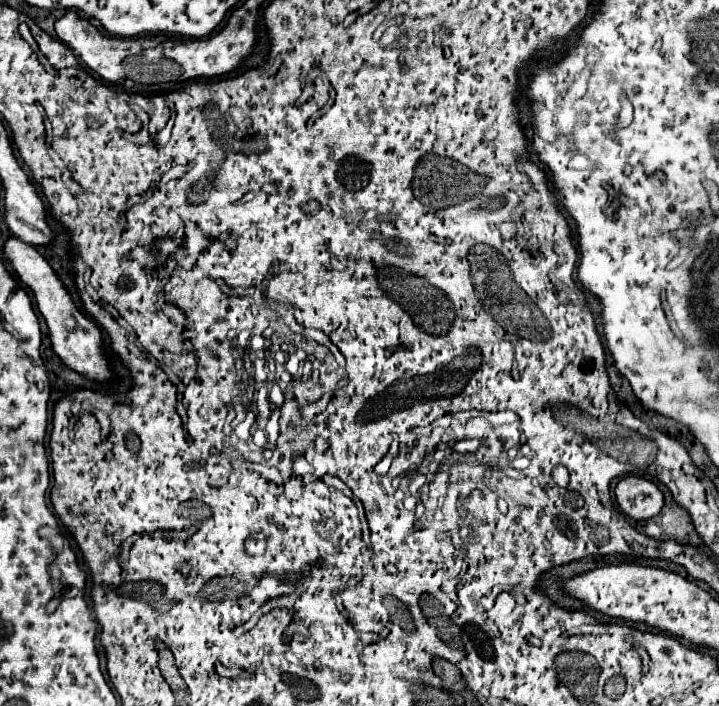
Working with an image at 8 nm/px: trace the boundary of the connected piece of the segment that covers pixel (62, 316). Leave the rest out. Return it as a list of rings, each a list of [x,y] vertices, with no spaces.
[[[10,236],[4,242],[4,256],[10,262],[10,266],[14,268],[14,272],[18,274],[18,278],[32,290],[38,312],[42,314],[42,318],[48,326],[52,348],[60,356],[60,360],[90,380],[110,382],[112,374],[108,370],[108,362],[102,352],[102,336],[100,336],[98,326],[76,308],[76,304],[70,298],[70,294],[66,292],[64,284],[58,280],[58,276],[54,274],[50,264],[44,260],[44,256],[38,252],[38,248],[22,242],[16,236]]]

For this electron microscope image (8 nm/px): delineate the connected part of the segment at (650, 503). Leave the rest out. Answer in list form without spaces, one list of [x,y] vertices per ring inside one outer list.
[[[626,476],[616,488],[616,502],[626,516],[634,520],[648,520],[650,514],[658,514],[664,504],[664,492],[656,482],[644,476]]]

